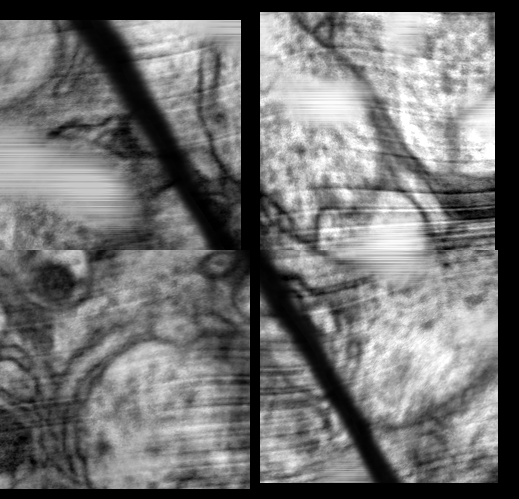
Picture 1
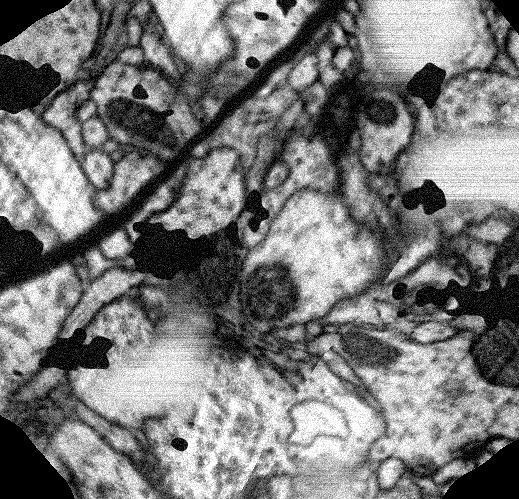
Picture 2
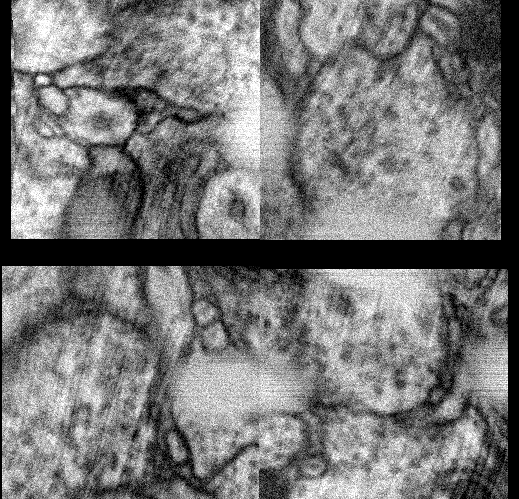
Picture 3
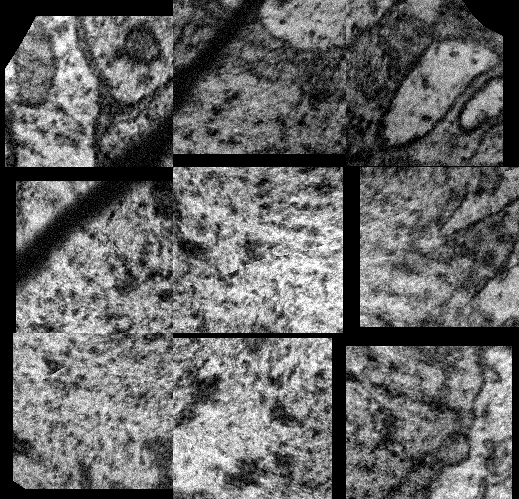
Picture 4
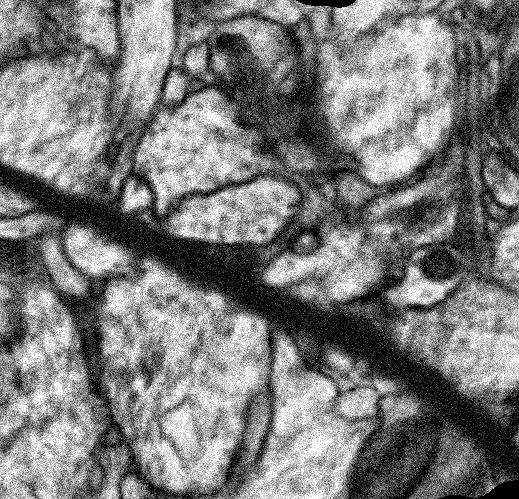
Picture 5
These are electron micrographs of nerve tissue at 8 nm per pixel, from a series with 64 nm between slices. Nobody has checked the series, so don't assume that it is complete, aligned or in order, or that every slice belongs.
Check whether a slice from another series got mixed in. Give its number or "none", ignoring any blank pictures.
4

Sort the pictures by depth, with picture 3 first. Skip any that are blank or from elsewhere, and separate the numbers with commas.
3, 1, 5, 2

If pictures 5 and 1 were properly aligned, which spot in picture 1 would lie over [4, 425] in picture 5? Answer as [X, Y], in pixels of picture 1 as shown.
[453, 40]

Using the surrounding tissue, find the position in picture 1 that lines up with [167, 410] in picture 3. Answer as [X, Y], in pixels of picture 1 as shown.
[338, 357]

